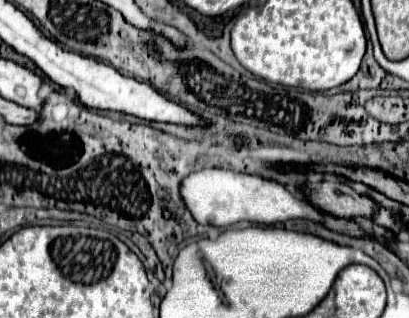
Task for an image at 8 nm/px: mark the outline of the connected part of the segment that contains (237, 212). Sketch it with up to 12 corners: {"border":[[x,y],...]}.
{"border":[[222,168],[188,174],[184,206],[198,224],[312,220],[368,234],[320,214],[280,182]]}

